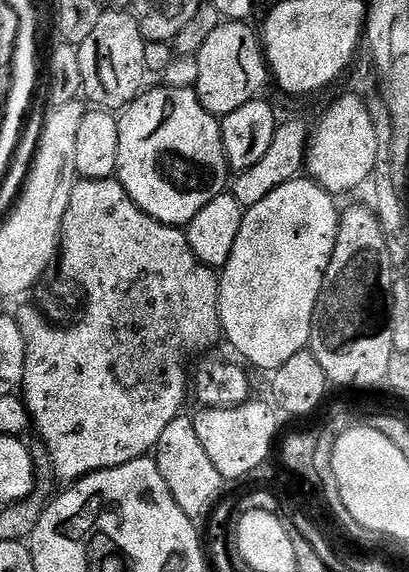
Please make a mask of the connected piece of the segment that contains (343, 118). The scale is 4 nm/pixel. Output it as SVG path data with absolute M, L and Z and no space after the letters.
M359 95L340 96L320 116L311 129L306 157L306 172L315 184L328 192L352 192L359 184L369 183L378 141L365 101Z

